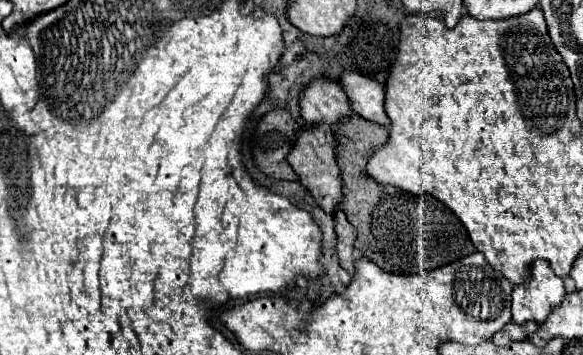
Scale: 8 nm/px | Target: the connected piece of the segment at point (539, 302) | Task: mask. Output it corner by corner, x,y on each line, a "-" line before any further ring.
535,260
529,284
523,282
513,288
513,322
519,326
529,320
543,324
563,298
563,280
555,276
547,260

